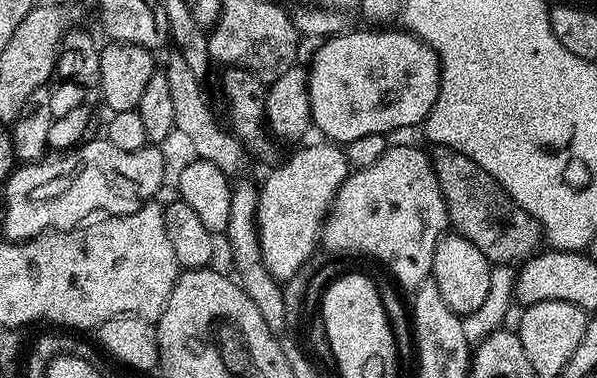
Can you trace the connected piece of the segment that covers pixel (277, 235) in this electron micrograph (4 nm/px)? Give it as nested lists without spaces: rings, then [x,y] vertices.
[[[329,142],[305,146],[291,155],[260,185],[258,200],[259,247],[268,272],[276,280],[286,280],[312,258],[315,242],[320,239],[323,221],[335,201],[339,186],[351,167],[346,153]]]

